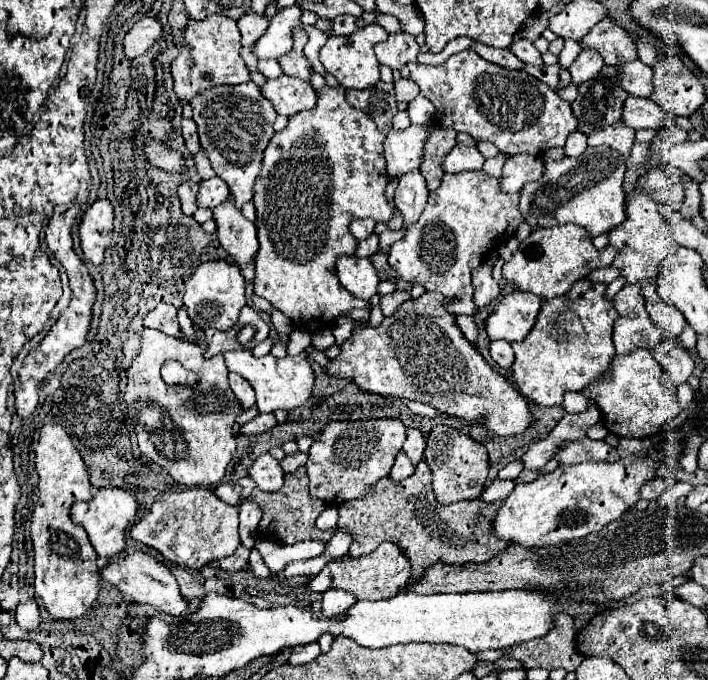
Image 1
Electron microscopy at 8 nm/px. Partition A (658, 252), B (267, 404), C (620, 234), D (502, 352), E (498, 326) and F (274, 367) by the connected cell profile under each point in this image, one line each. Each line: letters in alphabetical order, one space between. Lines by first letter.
A C
B F
D
E

